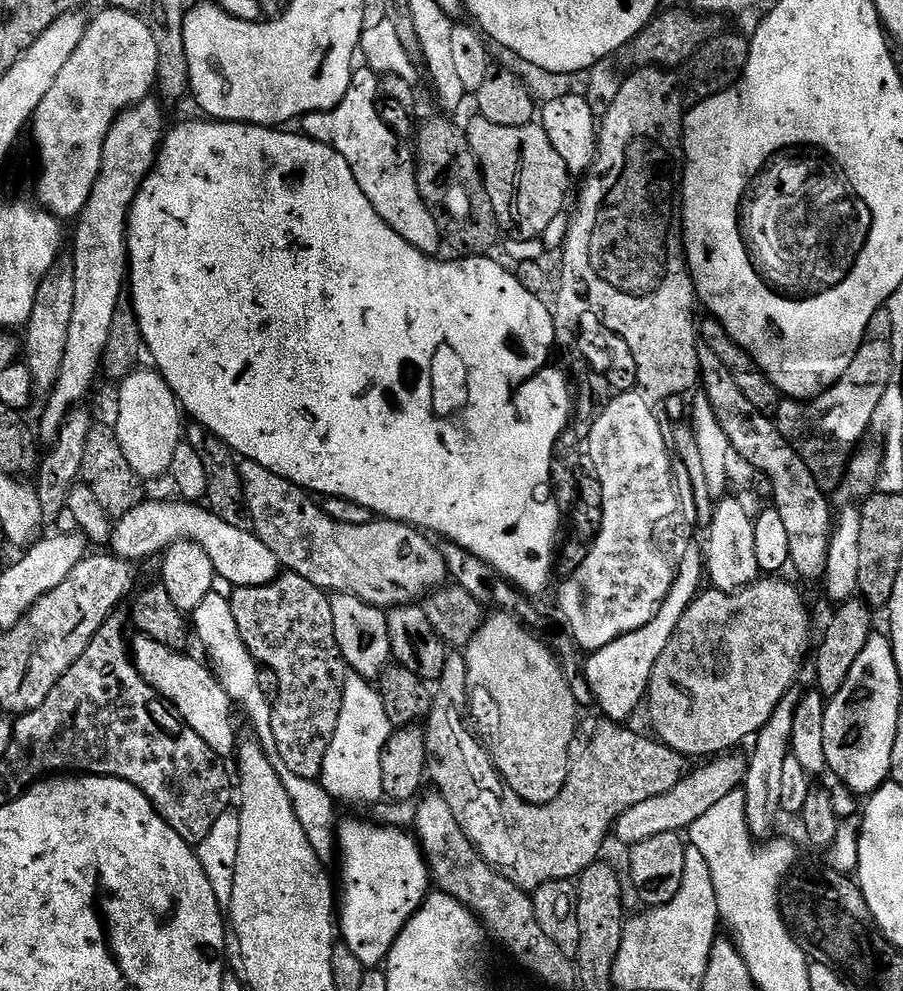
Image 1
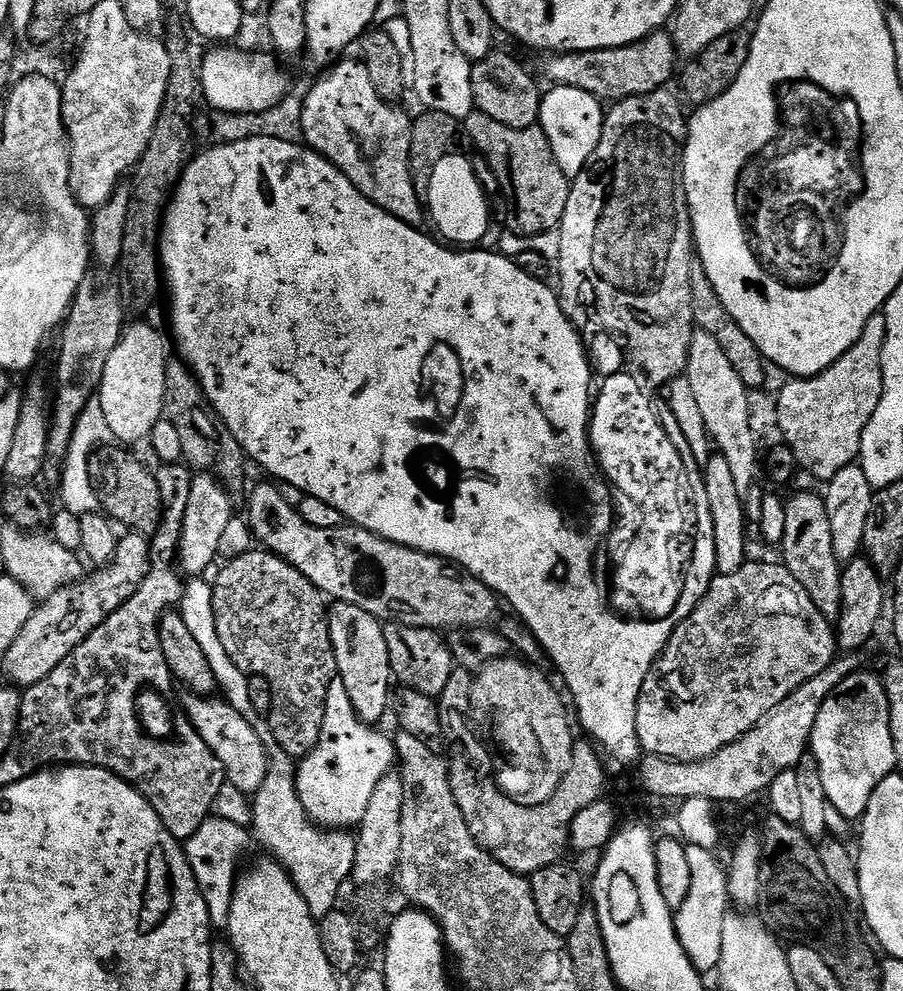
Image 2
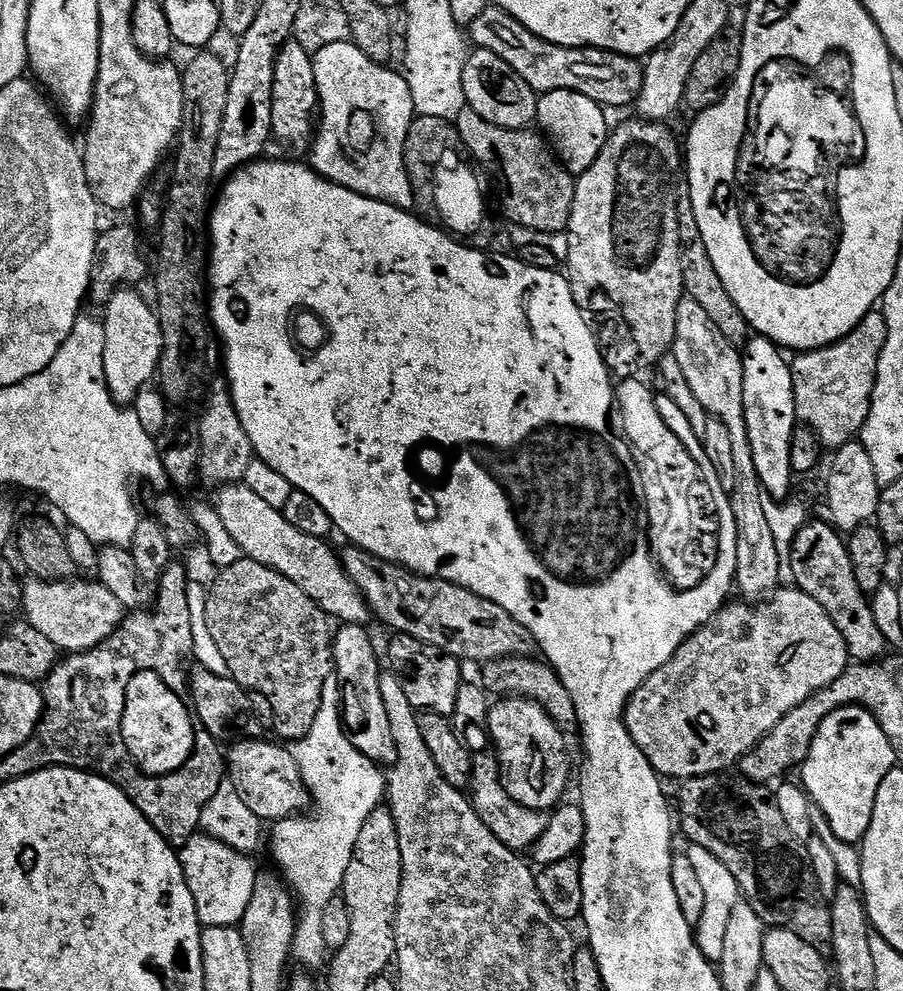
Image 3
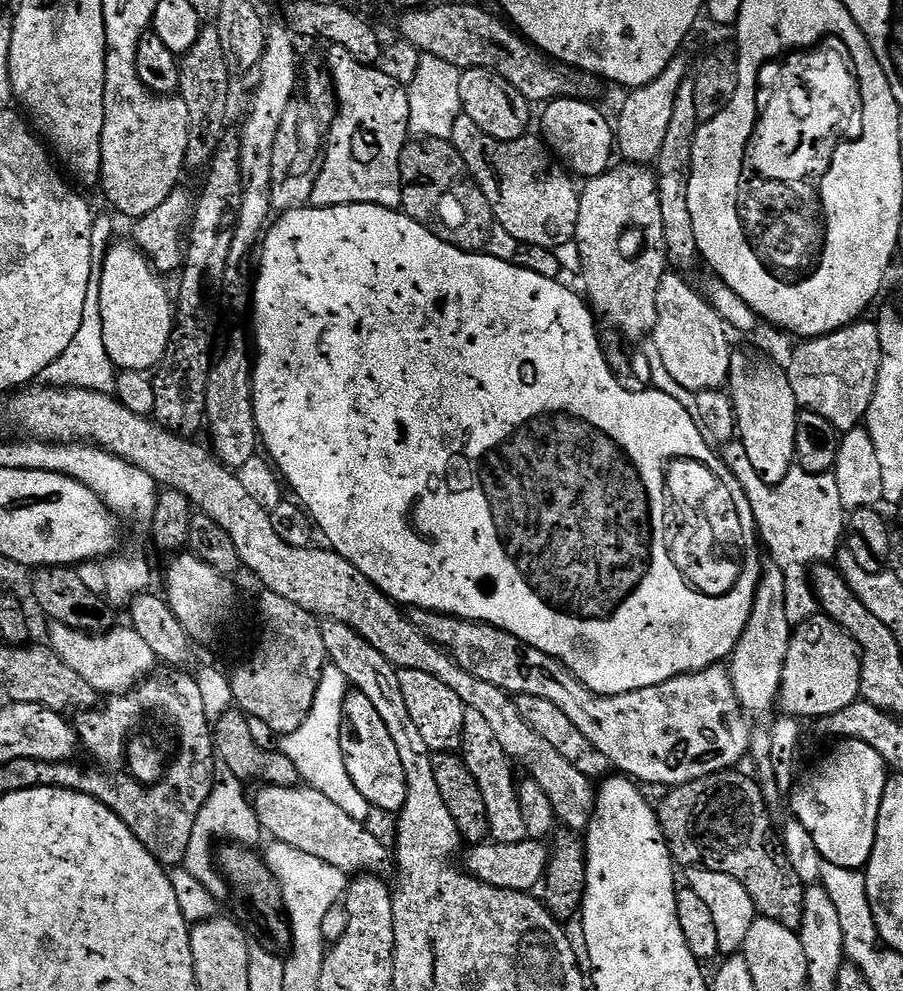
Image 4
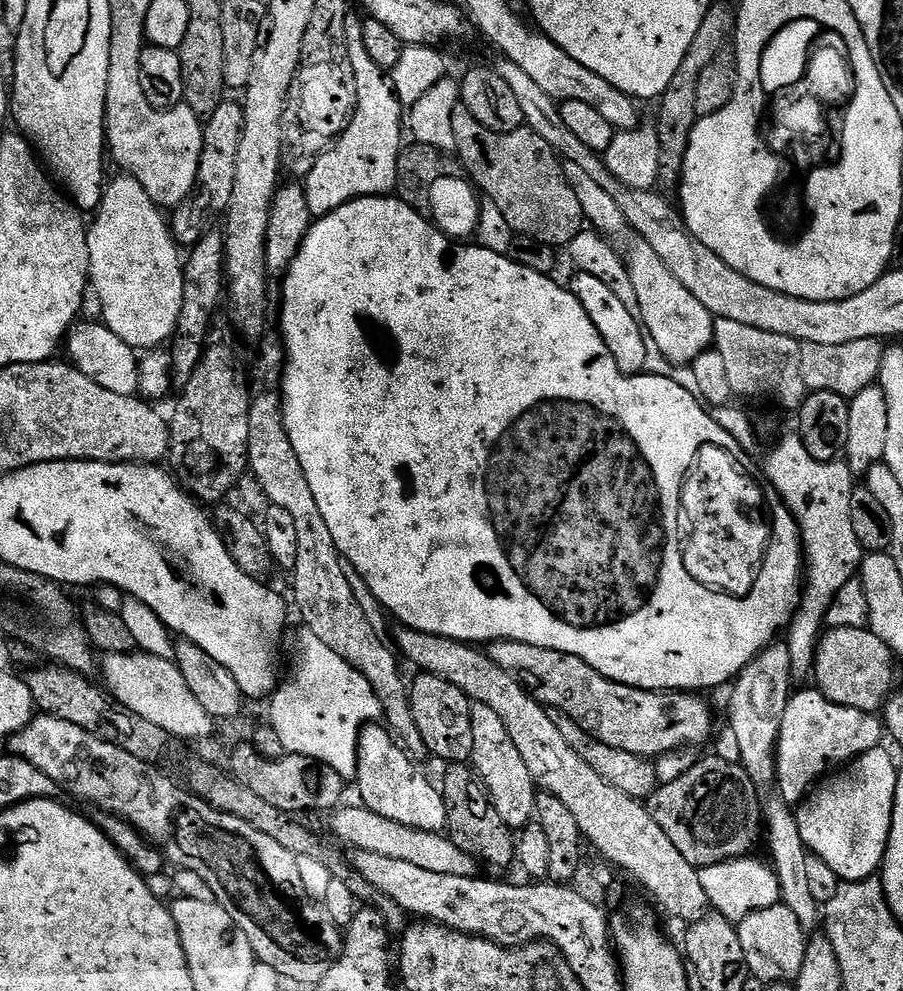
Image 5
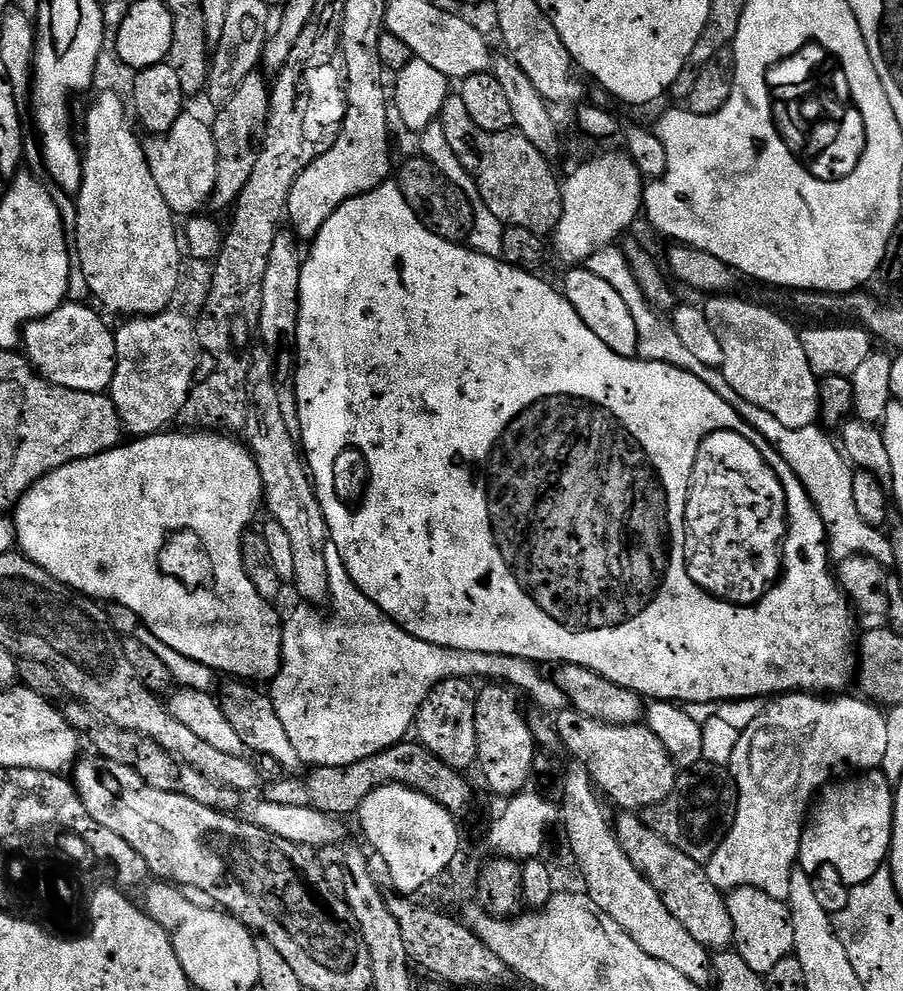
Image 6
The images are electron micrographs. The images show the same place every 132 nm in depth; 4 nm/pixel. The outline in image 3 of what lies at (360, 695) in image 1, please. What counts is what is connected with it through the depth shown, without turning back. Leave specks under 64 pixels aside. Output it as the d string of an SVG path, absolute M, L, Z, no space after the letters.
M329 695L325 698L310 734L295 741L290 751L294 762L298 762L298 770L309 790L314 808L316 804L316 816L308 817L308 814L300 814L293 819L279 821L273 827L276 829L272 832L272 856L276 859L277 866L275 867L282 873L283 879L299 904L296 936L292 939L291 959L295 963L297 960L298 963L305 964L308 968L322 967L323 969L330 952L322 936L323 911L326 910L331 899L341 895L346 878L346 866L350 866L350 858L354 854L358 834L362 834L362 826L366 826L366 820L370 818L373 810L381 807L383 800L380 799L383 796L385 799L386 776L380 773L383 772L381 765L366 758L366 754L362 754L352 745L342 719L342 700L339 695Z

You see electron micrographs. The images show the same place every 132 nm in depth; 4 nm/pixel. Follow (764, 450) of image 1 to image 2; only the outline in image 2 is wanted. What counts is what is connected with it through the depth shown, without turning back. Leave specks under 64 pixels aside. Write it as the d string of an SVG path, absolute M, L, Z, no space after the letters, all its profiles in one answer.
M800 492L797 496L787 497L786 534L782 551L782 563L798 578L798 586L810 594L810 602L830 622L840 619L842 610L842 562L834 554L834 537L830 535L830 518L826 514L823 495Z

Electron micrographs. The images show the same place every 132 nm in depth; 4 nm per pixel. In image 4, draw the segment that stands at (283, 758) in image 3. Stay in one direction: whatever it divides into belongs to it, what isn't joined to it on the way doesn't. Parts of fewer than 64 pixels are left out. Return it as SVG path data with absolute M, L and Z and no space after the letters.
M313 786L264 788L254 796L261 829L273 832L275 839L293 848L310 850L313 856L330 862L346 874L370 874L389 863L390 848L383 844L361 821L350 818L346 810Z

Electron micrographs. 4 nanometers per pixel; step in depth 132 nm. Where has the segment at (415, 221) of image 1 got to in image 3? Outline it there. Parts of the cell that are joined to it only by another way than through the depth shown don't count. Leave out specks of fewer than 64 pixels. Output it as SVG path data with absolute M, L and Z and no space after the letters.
M351 42L323 46L322 50L313 55L312 65L320 95L319 111L322 119L311 145L310 167L332 184L341 184L343 188L371 200L381 200L404 212L412 212L415 204L418 204L418 197L414 194L406 170L404 147L406 134L417 113L405 77L400 72L391 72L391 67L366 58L366 54L362 54L362 50L358 50L358 46Z

